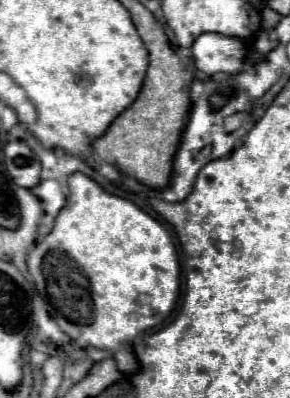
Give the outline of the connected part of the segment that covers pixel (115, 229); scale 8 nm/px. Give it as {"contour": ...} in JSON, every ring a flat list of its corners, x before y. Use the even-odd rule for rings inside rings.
{"contour":[[71,173,69,175,69,197,67,197,67,203,65,207,59,211,57,219,55,219,55,227,53,231,39,243,33,245,33,249,27,251,27,271,33,279,45,279,45,285,47,285,47,301,49,301,49,307,53,309,53,315,55,319,61,323,63,331,81,347,97,347,97,349,105,349,105,351,111,351,119,369,123,373,131,373,131,369,135,369,135,355,131,351,131,345,133,345,133,339,139,335,139,333,145,333,147,329,155,327,155,325,161,325,175,301,177,301,177,293,179,293,179,261,177,261,177,253,175,253,175,243,169,235,169,231,157,221,153,219,151,215,143,213,143,209,139,209,133,201,129,199,123,199,119,195,113,195,113,193,107,193,97,181,93,181,91,177,83,175,83,173]]}

